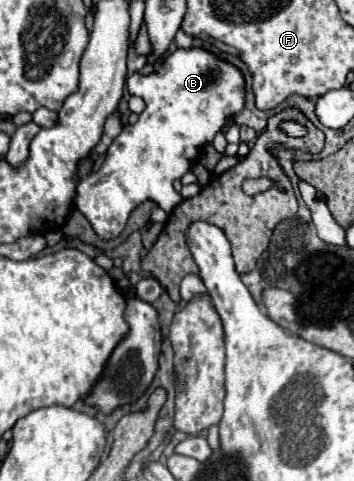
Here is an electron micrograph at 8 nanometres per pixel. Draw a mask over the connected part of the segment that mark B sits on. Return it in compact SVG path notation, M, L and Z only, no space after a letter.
M177 49L175 53L165 57L159 71L151 75L133 73L127 79L129 93L139 95L147 107L139 115L139 121L135 125L125 125L123 131L113 139L99 171L91 173L87 179L79 181L77 185L75 209L79 209L87 217L87 221L91 223L99 239L109 241L117 237L125 229L131 211L145 201L157 203L157 207L161 207L165 213L171 213L175 205L183 201L183 197L173 189L173 181L181 179L183 173L191 169L201 149L207 143L211 143L213 137L221 131L221 127L225 125L225 119L231 119L235 113L243 109L245 105L243 85L245 81L237 67L217 59L213 53L205 49Z

